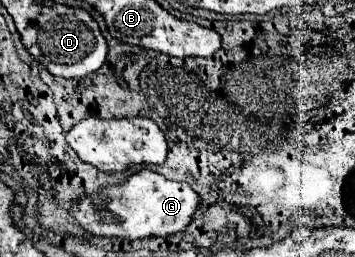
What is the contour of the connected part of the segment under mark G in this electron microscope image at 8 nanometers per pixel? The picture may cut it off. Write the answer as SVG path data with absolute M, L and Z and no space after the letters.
M148 168L128 174L122 184L106 184L96 194L84 194L68 212L72 222L90 236L108 240L136 240L148 236L168 236L182 232L198 208L198 194L184 182L174 182Z

